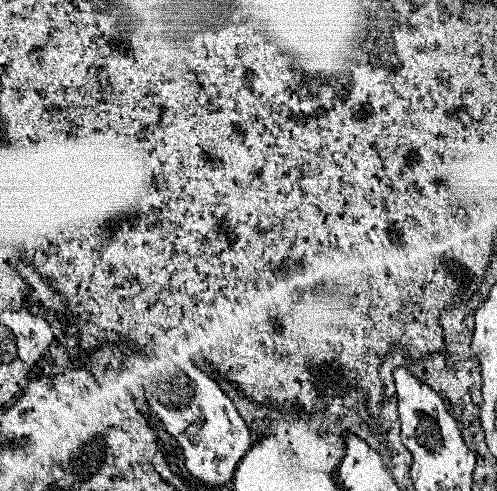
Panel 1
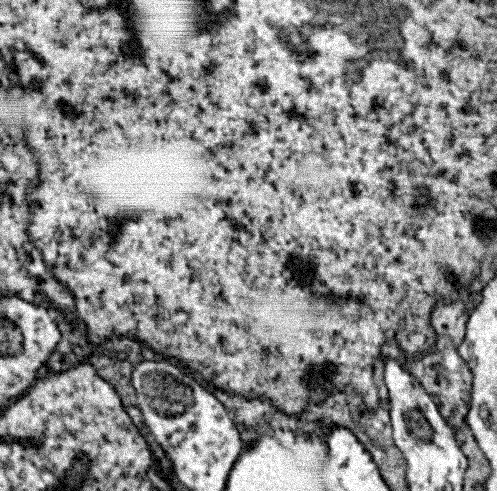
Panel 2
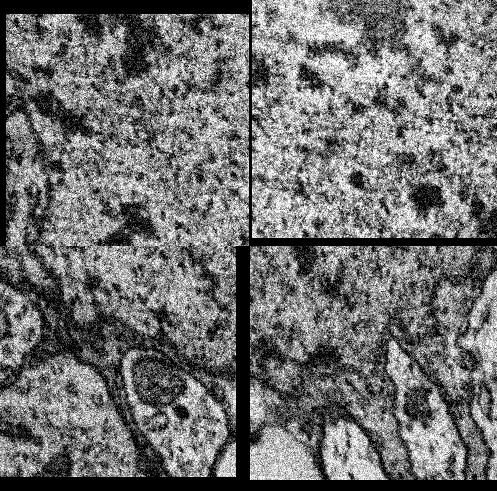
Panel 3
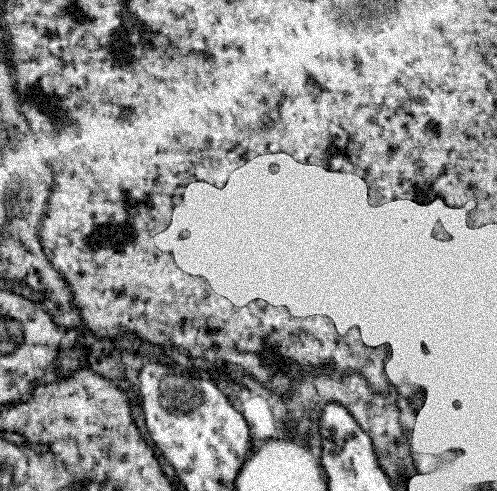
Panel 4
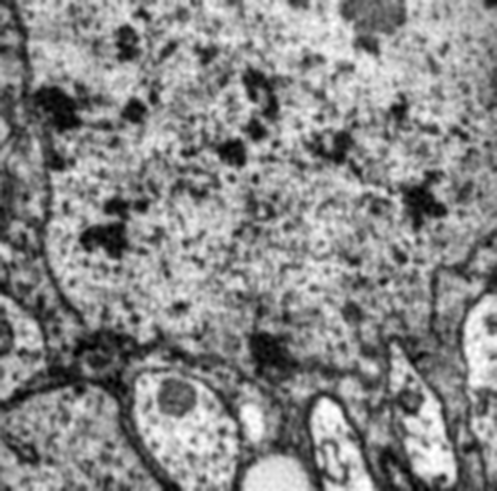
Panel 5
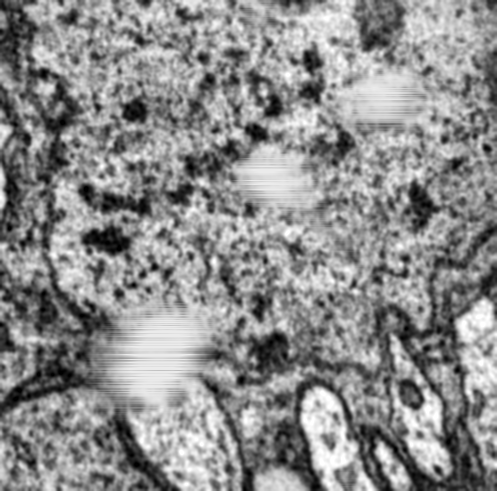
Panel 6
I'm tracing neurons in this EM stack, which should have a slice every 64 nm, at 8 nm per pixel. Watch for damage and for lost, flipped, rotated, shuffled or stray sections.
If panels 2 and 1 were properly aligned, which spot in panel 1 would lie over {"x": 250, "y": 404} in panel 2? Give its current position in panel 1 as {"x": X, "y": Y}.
{"x": 259, "y": 400}

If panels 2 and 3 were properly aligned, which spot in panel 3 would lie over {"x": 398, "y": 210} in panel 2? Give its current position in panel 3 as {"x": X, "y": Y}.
{"x": 401, "y": 202}

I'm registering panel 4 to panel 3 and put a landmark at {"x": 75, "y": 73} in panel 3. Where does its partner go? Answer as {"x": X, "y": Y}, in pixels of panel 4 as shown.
{"x": 63, "y": 62}

